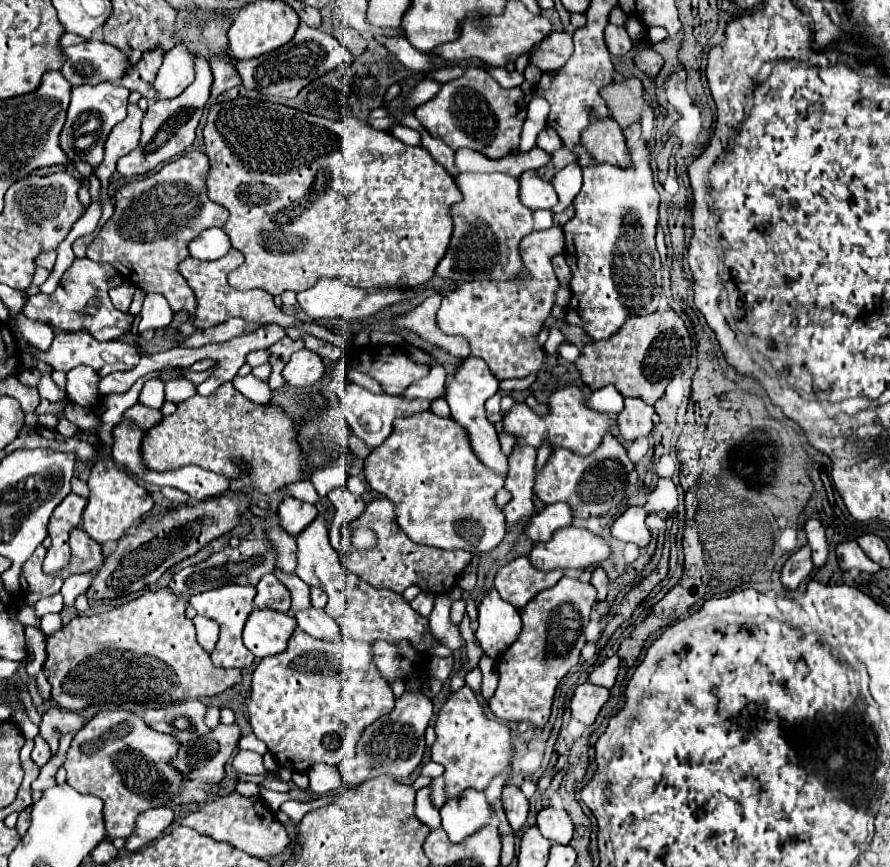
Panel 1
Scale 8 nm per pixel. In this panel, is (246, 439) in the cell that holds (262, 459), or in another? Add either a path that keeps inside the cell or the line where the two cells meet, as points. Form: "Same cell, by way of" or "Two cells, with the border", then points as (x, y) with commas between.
Same cell, by way of (256, 447)

